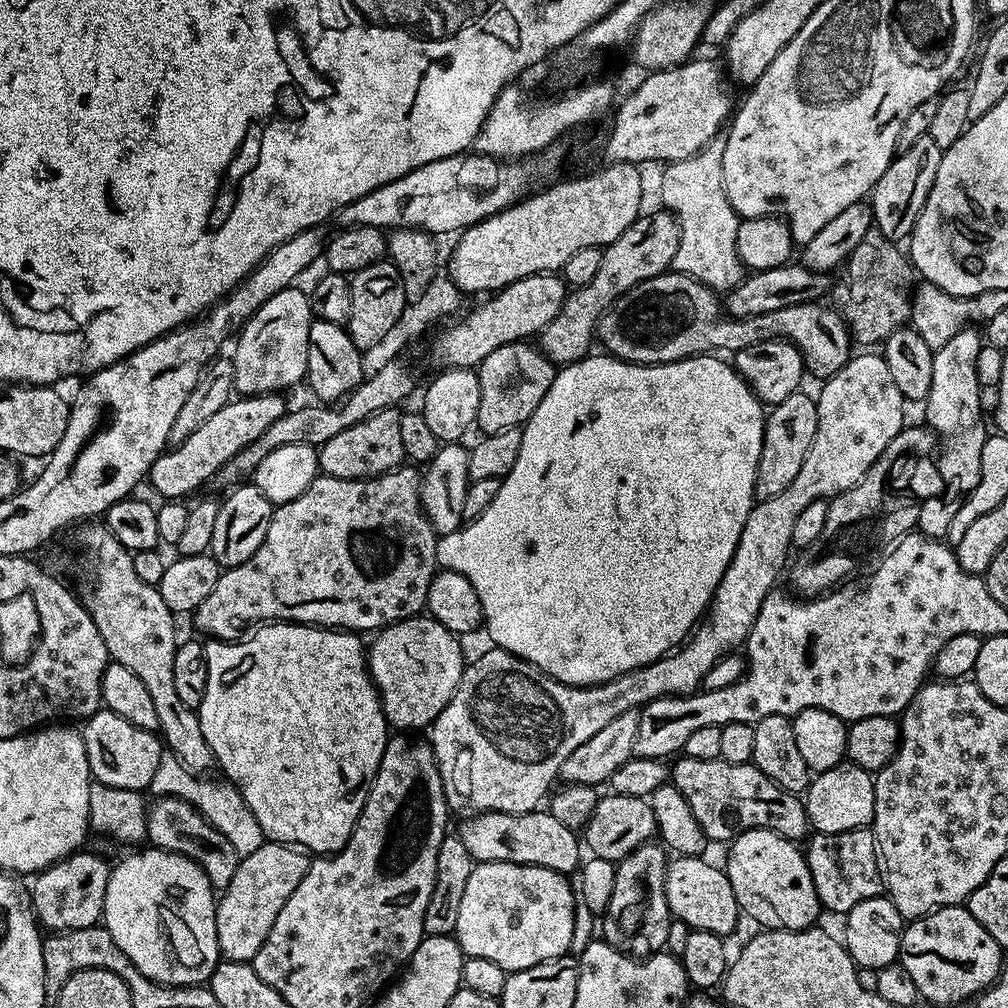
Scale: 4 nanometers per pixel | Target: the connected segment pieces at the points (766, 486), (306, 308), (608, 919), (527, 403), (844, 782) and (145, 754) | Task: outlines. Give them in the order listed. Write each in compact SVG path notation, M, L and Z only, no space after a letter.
M797 390L775 405L764 421L762 454L756 460L756 500L769 500L782 494L794 482L798 470L804 468L806 454L814 442L818 430L816 401L804 390Z
M293 286L274 294L274 298L266 301L239 329L240 341L230 359L234 366L232 386L240 396L258 396L261 392L279 393L284 390L280 388L288 388L299 380L301 383L307 377L306 350L314 313L309 293L299 292L298 289Z
M656 842L638 846L638 850L616 864L614 894L610 898L610 906L602 914L602 939L620 952L625 952L627 956L652 956L661 951L668 942L673 917L664 897L664 871L670 860L669 857L664 857L665 849L660 849L659 846L661 847Z
M521 342L498 346L498 350L494 350L494 354L486 354L486 358L478 365L476 377L480 383L480 401L475 427L481 428L481 433L487 434L524 425L527 420L531 420L534 410L538 410L542 398L548 394L550 386L555 382L557 365L548 360L542 351L535 347L532 349L530 345L531 343Z
M845 762L825 772L815 773L814 779L803 797L804 809L808 812L808 823L816 832L838 834L855 828L866 828L874 818L873 773L862 770L857 764Z
M101 710L83 721L82 735L86 746L88 772L93 781L141 793L151 789L162 751L162 741L155 731L140 729L118 714Z

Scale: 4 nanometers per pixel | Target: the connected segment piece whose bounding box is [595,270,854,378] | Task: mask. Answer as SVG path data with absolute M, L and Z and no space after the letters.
M667 270L641 282L628 293L618 297L602 313L596 326L595 339L604 347L601 349L607 355L614 356L626 364L674 364L687 360L689 356L698 356L709 350L716 350L712 348L721 348L728 354L735 354L746 346L754 346L760 339L770 340L780 337L791 342L802 354L804 367L811 375L813 372L814 375L820 376L819 378L827 378L849 360L850 353L853 351L851 348L854 348L854 341L848 331L845 317L837 309L836 312L832 308L827 308L824 302L813 302L786 306L770 314L733 318L722 314L722 300L716 289L706 286L693 276Z

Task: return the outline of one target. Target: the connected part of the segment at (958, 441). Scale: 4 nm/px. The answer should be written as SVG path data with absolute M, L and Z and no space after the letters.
M975 327L958 330L946 346L932 353L934 374L930 380L928 396L922 401L927 427L938 437L940 456L940 476L944 479L944 493L919 501L918 528L926 536L947 537L950 522L958 514L958 506L965 496L978 486L982 470L982 446L986 429L980 417L980 395L982 389L978 382L978 354L982 347L982 336Z

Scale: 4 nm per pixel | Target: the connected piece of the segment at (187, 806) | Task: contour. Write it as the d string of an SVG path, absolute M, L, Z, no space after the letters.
M161 796L151 801L147 809L147 843L154 848L164 848L167 852L177 852L186 858L190 858L210 878L213 889L223 890L230 886L230 880L240 864L241 857L230 846L226 834L222 834L218 829L202 815L198 809L190 802L186 802L177 796Z

